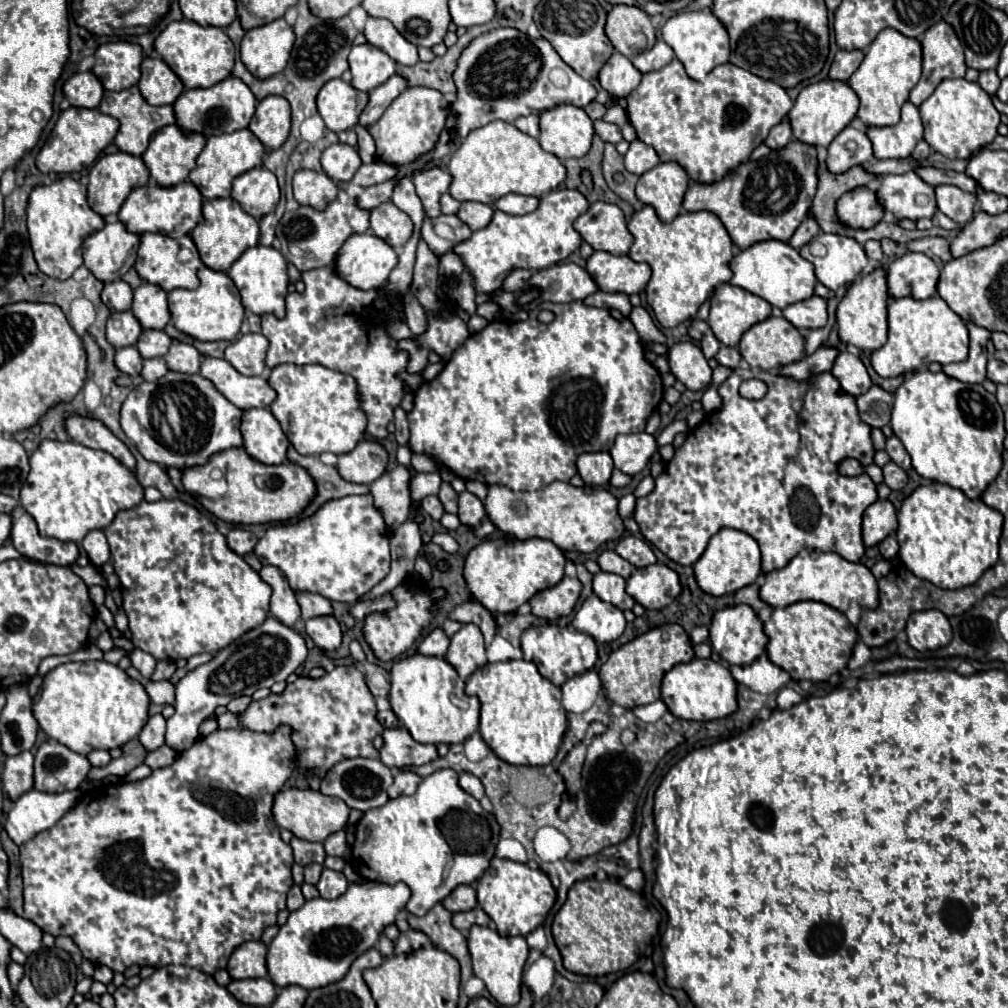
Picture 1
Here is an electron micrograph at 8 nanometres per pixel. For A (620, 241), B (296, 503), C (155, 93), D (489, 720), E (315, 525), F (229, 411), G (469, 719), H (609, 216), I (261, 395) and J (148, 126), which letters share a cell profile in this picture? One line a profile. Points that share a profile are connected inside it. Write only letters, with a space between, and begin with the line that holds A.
A H
B
C
D
E
F
G
I
J

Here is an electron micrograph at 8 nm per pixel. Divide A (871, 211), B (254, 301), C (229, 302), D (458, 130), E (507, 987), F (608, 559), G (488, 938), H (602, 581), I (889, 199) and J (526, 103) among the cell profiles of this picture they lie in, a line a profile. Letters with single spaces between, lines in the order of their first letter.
A
B
C
D J
E G
F
H
I

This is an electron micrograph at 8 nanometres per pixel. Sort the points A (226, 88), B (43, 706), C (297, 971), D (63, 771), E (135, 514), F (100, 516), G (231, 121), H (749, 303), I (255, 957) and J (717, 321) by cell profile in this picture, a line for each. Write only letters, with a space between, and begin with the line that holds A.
A G
B
C
D
E
F
H J
I

